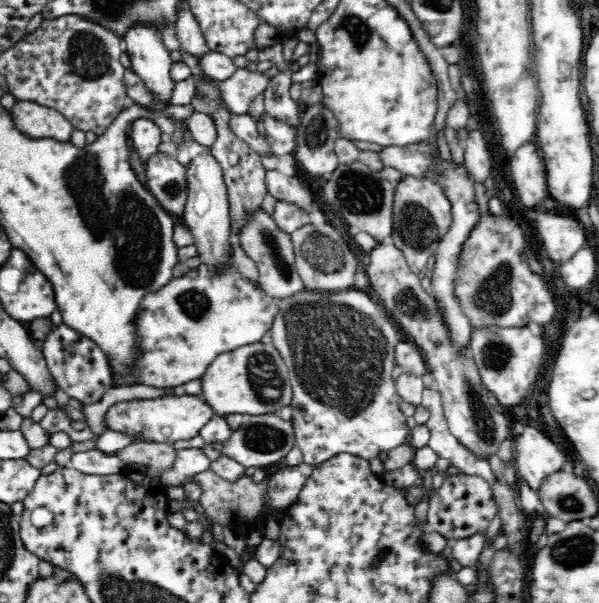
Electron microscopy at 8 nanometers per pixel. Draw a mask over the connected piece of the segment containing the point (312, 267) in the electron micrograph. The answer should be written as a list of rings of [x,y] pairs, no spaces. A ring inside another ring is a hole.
[[[330,223],[304,225],[291,234],[291,241],[294,250],[294,269],[306,289],[336,292],[354,287],[355,269],[360,261]]]

